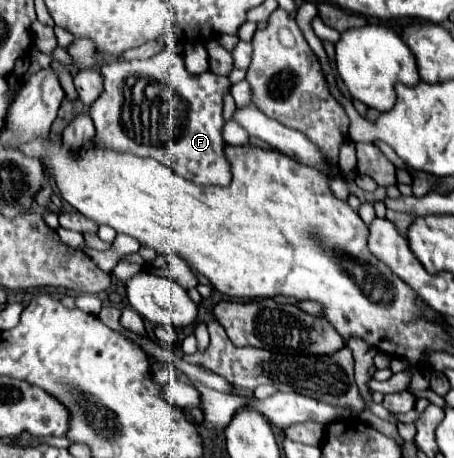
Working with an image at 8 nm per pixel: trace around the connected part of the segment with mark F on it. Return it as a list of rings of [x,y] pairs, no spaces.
[[[163,50],[147,60],[115,60],[101,66],[103,94],[91,104],[91,118],[97,128],[97,140],[113,150],[135,156],[155,158],[171,166],[179,176],[201,186],[229,186],[229,162],[223,156],[223,94],[231,88],[229,78],[213,72],[189,74],[183,58],[173,50]]]

